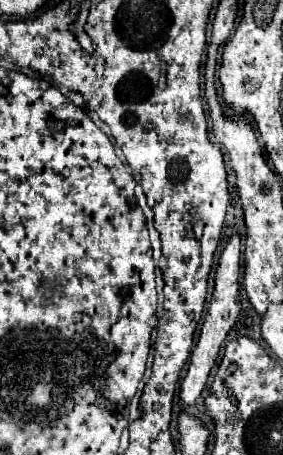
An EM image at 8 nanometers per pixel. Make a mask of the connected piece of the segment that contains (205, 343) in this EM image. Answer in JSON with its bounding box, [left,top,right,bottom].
[180,234,240,408]

